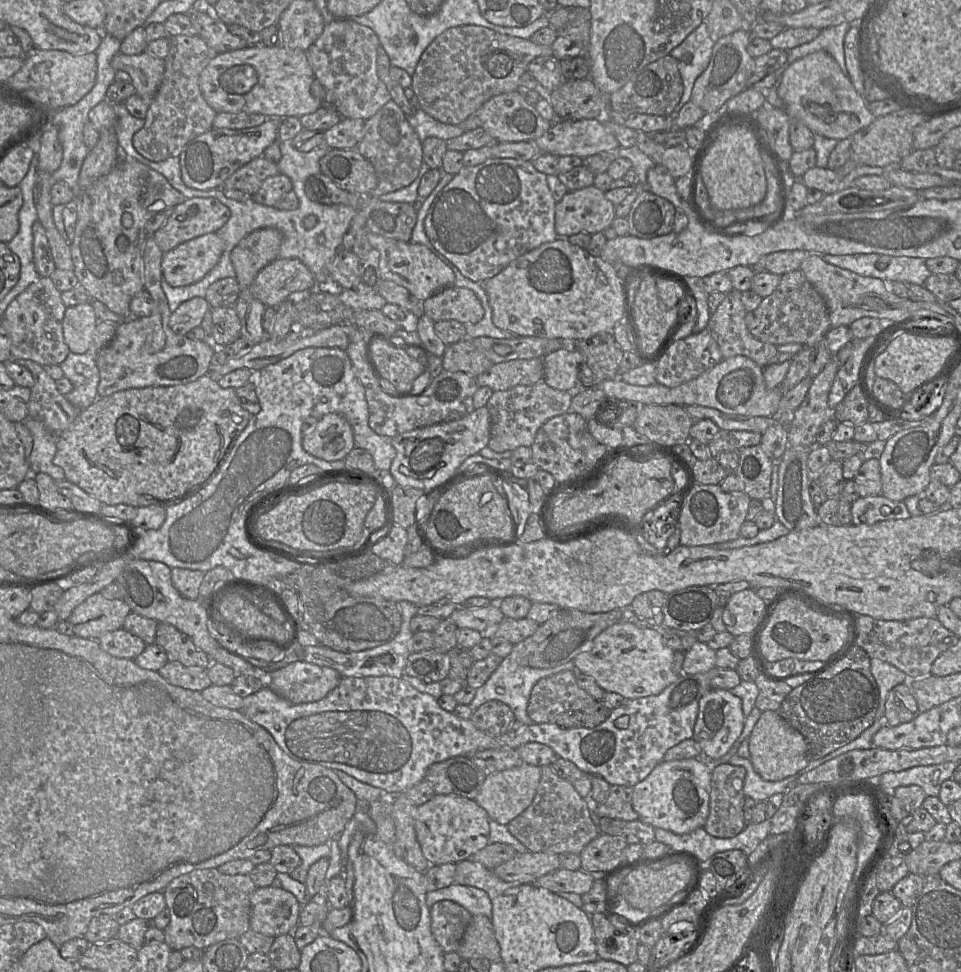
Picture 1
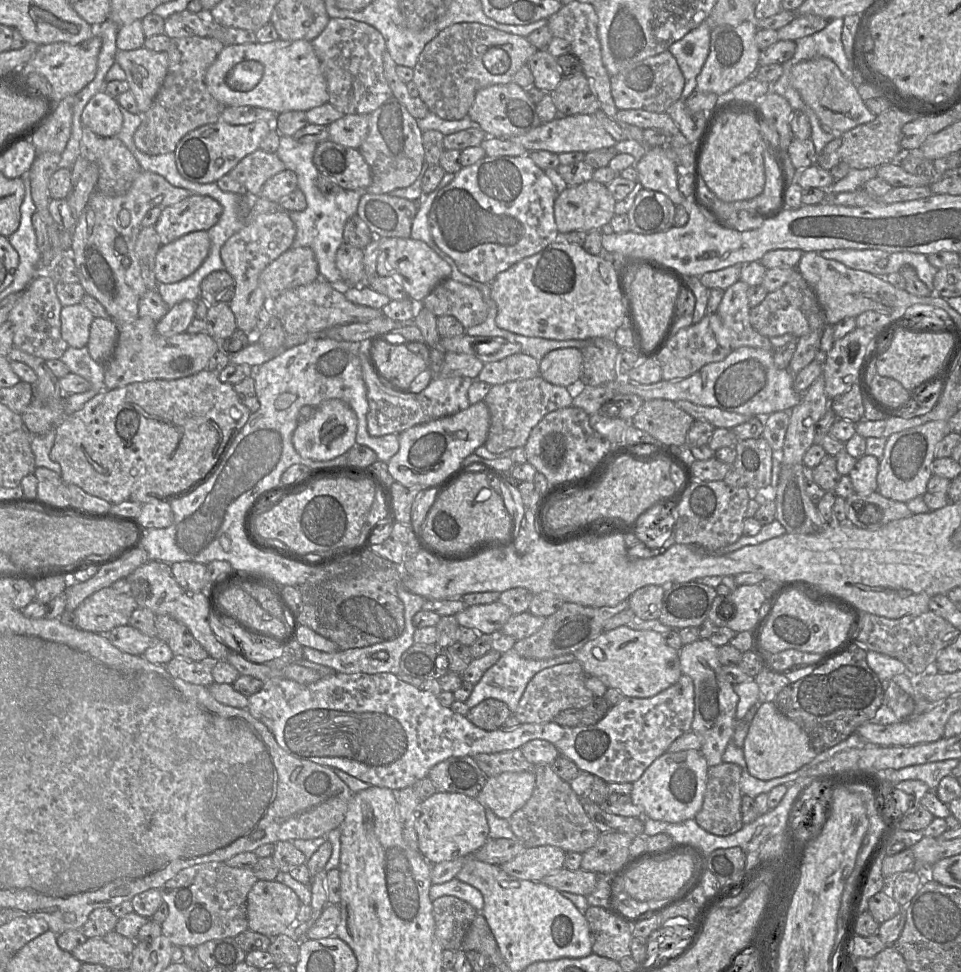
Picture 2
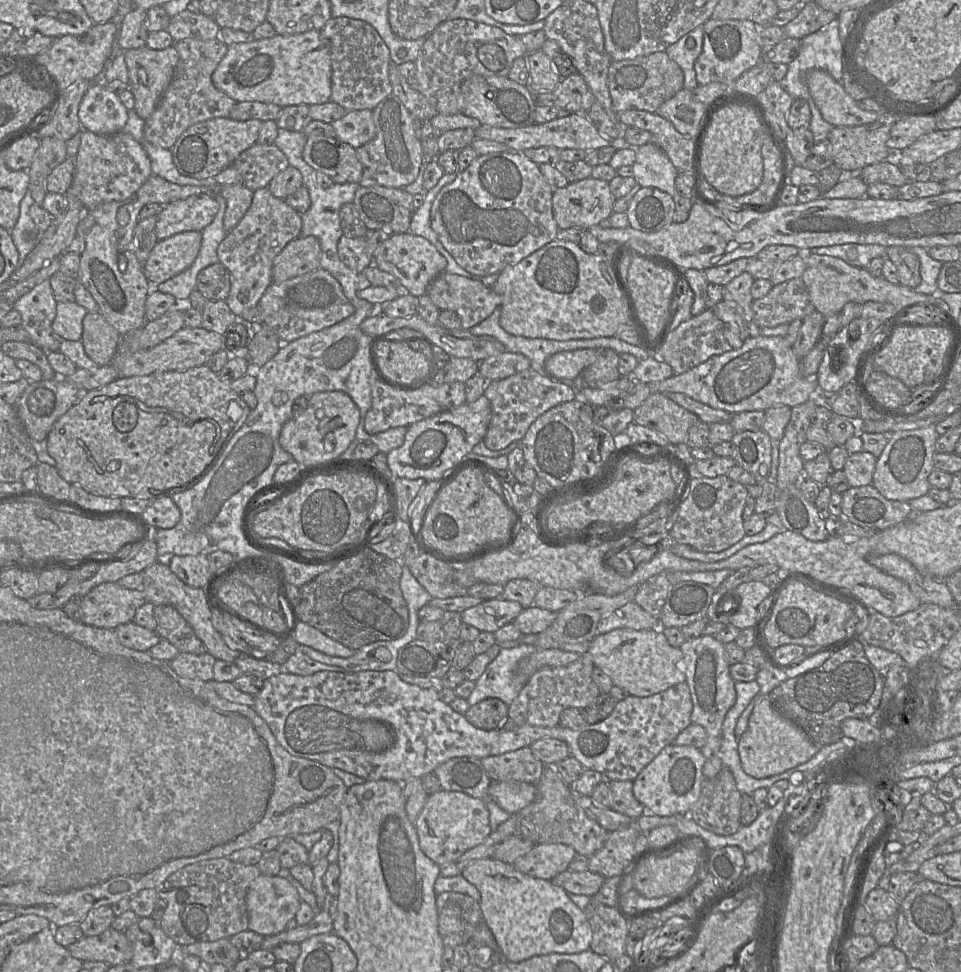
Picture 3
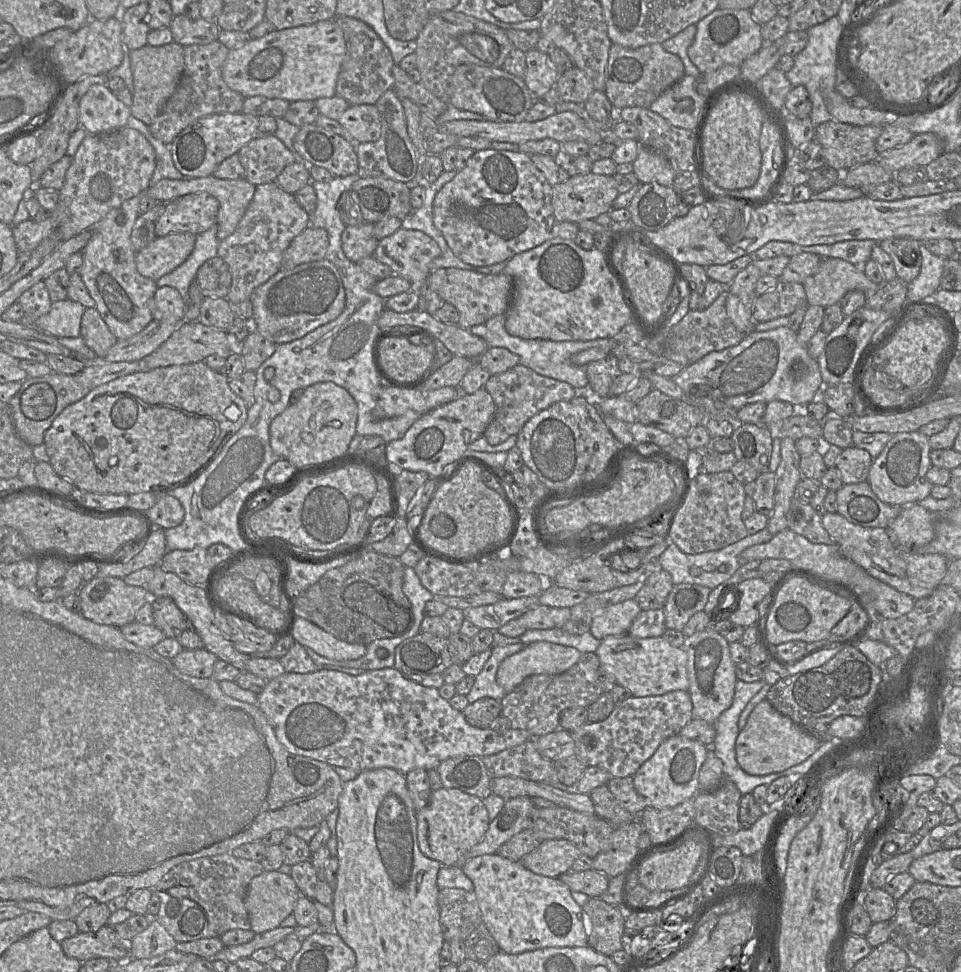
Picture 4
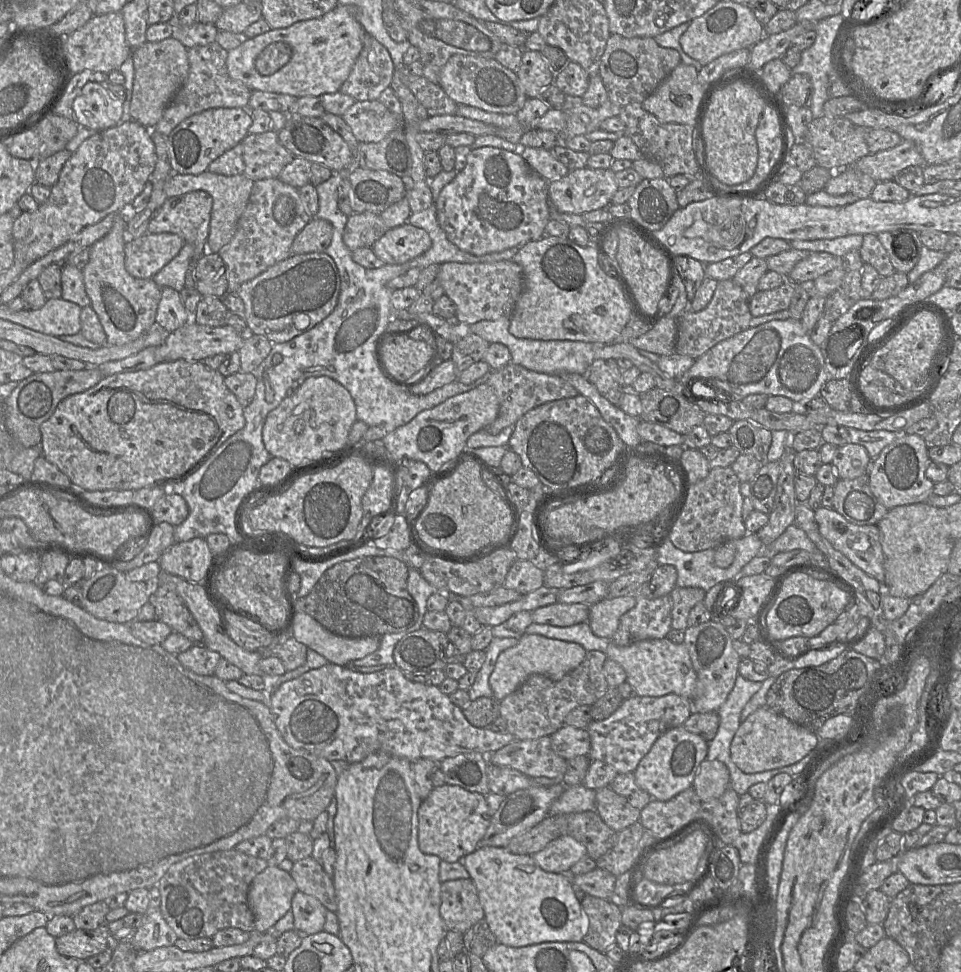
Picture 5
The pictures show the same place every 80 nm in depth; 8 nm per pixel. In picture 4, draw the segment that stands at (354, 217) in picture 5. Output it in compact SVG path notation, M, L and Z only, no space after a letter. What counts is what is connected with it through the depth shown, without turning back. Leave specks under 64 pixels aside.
M367 222L346 226L341 235L345 256L357 264L361 259L374 255L378 242L374 234L374 224Z

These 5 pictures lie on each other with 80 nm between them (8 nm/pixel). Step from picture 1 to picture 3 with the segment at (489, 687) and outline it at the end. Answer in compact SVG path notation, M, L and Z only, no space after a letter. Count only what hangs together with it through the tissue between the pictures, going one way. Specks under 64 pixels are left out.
M519 644L510 649L501 648L496 658L488 664L466 699L472 706L487 698L497 698L509 706L530 677L520 677L518 662L536 651L533 645Z

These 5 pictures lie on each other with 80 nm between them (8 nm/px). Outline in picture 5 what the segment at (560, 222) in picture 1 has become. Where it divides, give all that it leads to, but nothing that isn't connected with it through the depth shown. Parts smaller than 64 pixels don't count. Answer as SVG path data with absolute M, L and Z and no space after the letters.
M588 167L571 170L558 180L548 182L548 197L558 211L583 215L606 209L619 189L610 169Z

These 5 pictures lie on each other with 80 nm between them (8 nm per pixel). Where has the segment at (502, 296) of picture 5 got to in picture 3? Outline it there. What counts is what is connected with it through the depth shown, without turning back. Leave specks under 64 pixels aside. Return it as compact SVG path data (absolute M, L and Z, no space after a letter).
M442 272L428 286L426 294L439 310L452 310L461 319L461 328L469 330L476 326L501 305L501 297L480 280Z

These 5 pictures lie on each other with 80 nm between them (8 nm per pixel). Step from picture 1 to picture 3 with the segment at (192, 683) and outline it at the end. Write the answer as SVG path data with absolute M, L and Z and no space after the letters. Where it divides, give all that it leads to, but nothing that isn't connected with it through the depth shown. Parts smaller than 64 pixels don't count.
M180 652L170 661L170 666L181 677L213 681L213 666L215 661L216 658L208 652L203 654Z

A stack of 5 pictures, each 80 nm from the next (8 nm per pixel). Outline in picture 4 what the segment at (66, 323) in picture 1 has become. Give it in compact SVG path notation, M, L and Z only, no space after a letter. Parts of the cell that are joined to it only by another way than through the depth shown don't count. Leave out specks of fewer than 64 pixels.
M69 299L53 302L50 311L36 321L35 327L56 338L79 337L85 309L82 304Z

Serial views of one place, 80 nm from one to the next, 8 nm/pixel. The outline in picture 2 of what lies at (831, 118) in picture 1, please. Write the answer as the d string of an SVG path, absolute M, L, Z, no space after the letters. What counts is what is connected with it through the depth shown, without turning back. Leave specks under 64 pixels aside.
M815 57L793 66L790 84L800 94L803 102L815 112L821 124L836 134L841 135L877 117L865 106L852 81L848 80L838 66L827 57Z

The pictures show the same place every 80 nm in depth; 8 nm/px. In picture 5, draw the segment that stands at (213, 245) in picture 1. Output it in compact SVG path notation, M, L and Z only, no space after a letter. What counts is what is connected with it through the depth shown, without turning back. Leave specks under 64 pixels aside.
M146 233L125 243L125 269L135 278L153 278L182 249L185 241L173 233Z

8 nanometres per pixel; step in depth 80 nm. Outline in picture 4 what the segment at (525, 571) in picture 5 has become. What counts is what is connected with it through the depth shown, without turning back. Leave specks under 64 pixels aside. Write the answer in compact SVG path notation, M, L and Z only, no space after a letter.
M513 571L507 574L500 593L503 598L529 597L539 595L552 584L551 580L542 579L535 573Z

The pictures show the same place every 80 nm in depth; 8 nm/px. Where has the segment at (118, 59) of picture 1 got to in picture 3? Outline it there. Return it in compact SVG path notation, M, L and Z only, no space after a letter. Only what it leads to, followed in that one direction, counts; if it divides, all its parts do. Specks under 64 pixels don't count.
M145 45L136 49L124 50L124 57L129 74L129 89L135 100L133 110L140 118L146 120L156 109L171 82L178 63L178 52L173 45L162 50L154 50Z

